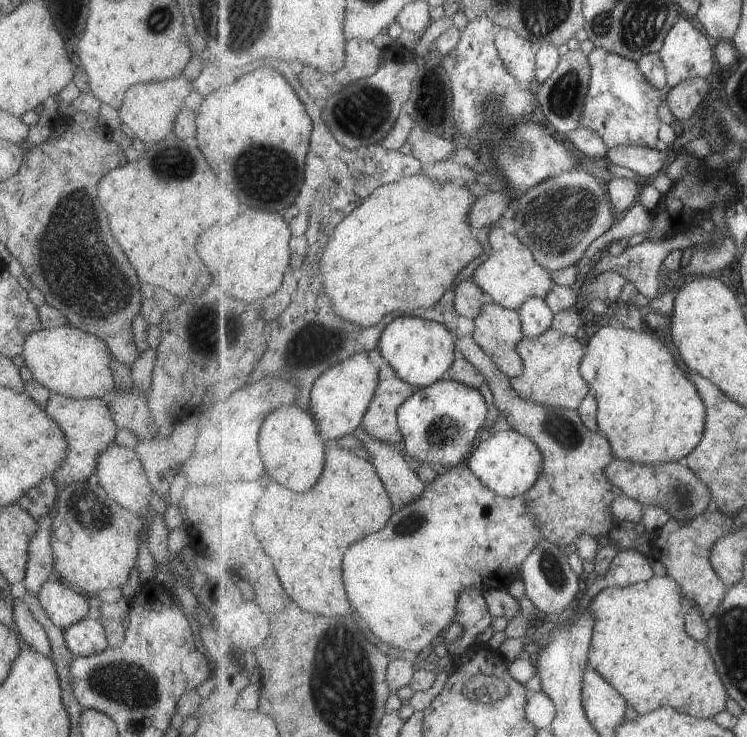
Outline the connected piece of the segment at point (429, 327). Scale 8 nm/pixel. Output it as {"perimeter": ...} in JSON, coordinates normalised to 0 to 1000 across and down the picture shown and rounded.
{"perimeter":[[[544,426],[519,440],[506,472],[534,513],[561,529],[594,514],[610,491],[610,461],[612,457],[593,440]]]}

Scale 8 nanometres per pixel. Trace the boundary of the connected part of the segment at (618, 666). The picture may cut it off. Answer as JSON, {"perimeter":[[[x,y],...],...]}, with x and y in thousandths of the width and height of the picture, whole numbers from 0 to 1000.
{"perimeter":[[[894,779],[842,796],[810,798],[787,822],[797,839],[788,904],[830,938],[855,970],[886,959],[901,959],[912,969],[954,976],[973,961],[977,944],[949,878],[920,858],[918,824],[912,794]]]}

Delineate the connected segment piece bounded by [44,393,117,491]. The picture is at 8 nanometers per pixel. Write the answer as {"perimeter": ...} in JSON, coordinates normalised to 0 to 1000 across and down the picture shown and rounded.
{"perimeter":[[[67,533],[59,558],[76,574],[91,602],[86,626],[68,646],[75,664],[80,666],[91,657],[116,653],[129,640],[130,619],[154,601],[157,581],[143,547],[134,540],[99,541],[79,533]]]}

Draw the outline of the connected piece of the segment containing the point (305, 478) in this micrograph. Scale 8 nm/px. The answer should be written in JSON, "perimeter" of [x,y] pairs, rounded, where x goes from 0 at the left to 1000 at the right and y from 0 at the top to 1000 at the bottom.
{"perimeter":[[[398,548],[375,551],[355,567],[347,586],[347,602],[349,602],[349,616],[352,616],[355,635],[357,635],[360,646],[368,649],[371,654],[376,654],[379,659],[390,662],[390,665],[414,668],[427,654],[430,643],[434,643],[436,615],[440,604],[430,592],[424,573],[415,559],[404,556]]]}

